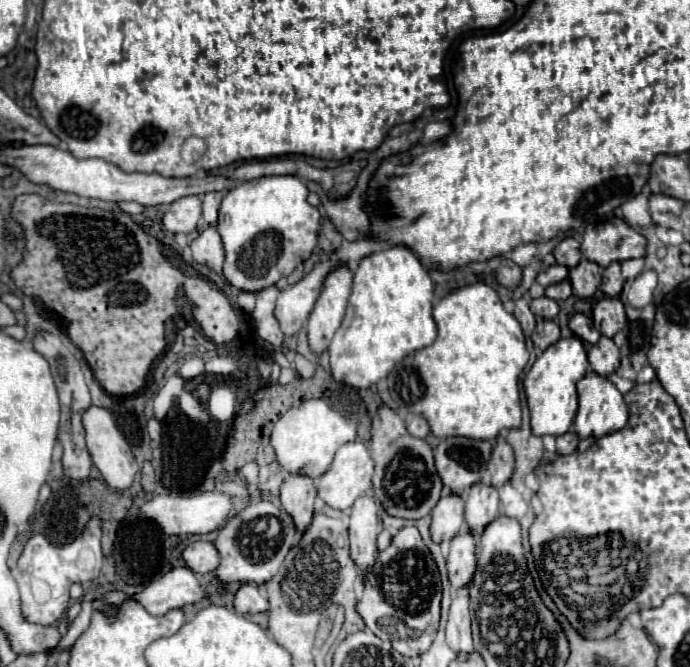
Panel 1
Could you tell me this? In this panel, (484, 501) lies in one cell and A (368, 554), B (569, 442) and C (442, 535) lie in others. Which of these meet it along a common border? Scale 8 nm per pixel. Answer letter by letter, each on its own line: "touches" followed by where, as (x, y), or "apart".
A: apart
B: apart
C: touches (464, 511)

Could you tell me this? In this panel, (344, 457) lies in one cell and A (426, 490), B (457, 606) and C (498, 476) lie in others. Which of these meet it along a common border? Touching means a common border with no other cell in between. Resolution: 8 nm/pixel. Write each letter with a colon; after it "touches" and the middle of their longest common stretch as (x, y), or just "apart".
A: touches (374, 463)
B: apart
C: apart

